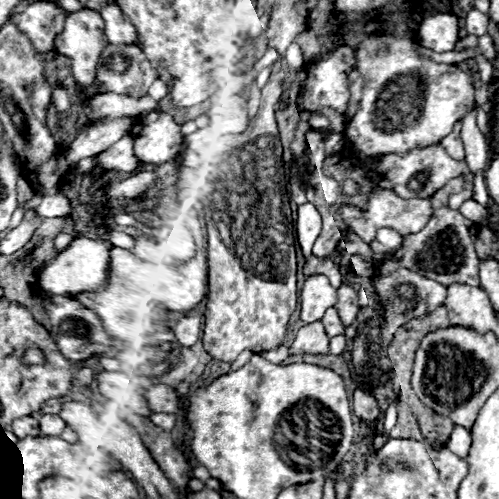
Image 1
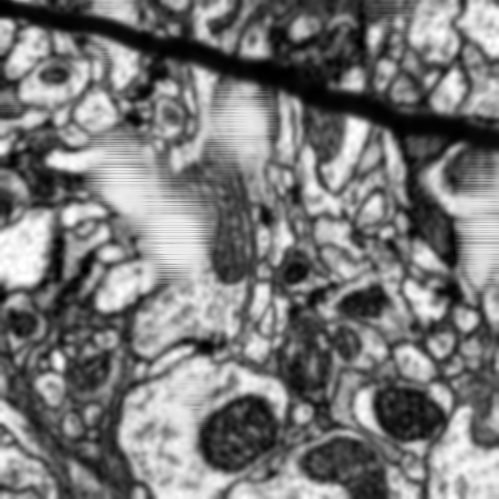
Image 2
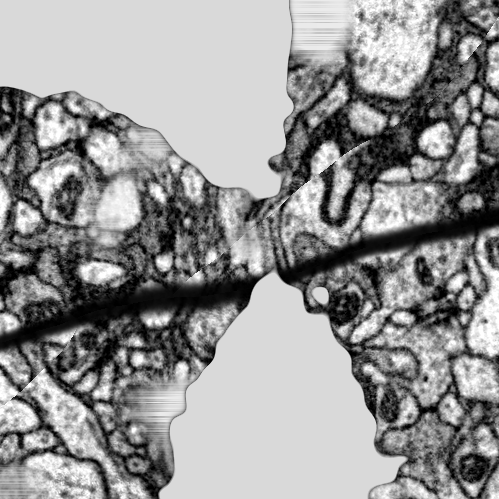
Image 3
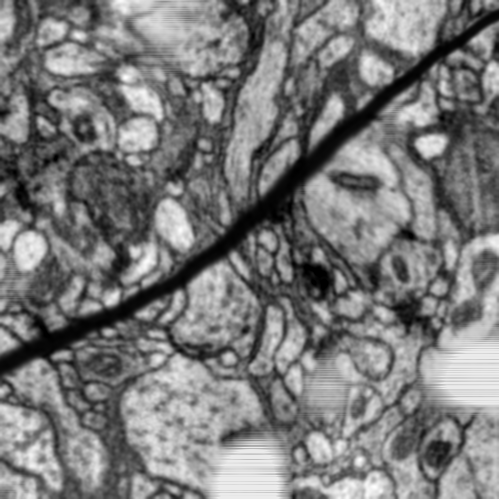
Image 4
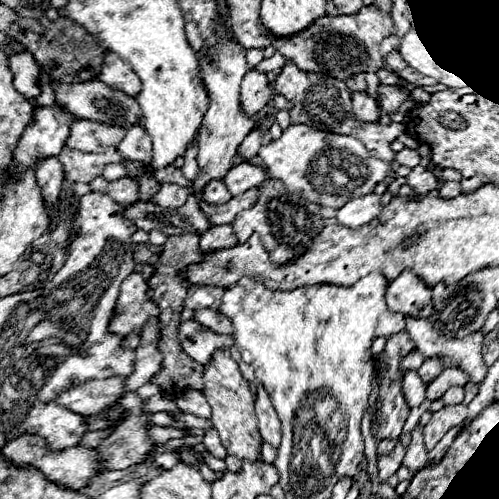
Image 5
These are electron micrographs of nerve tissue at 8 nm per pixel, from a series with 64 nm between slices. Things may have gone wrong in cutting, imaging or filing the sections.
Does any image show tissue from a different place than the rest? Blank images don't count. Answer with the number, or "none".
5

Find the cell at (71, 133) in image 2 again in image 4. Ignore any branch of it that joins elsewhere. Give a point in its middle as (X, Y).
(135, 160)

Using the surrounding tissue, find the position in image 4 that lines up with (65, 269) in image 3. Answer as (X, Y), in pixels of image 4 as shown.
(90, 186)

